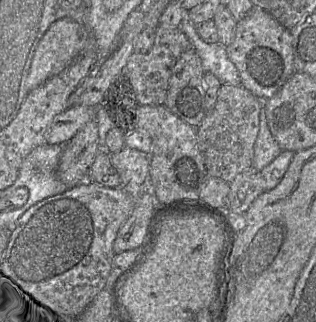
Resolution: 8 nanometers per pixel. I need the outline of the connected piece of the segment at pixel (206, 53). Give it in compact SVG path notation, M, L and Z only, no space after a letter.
M184 17L179 26L200 57L204 72L214 74L222 84L241 85L239 72L229 59L226 46L205 42L198 35L196 27L187 17Z

